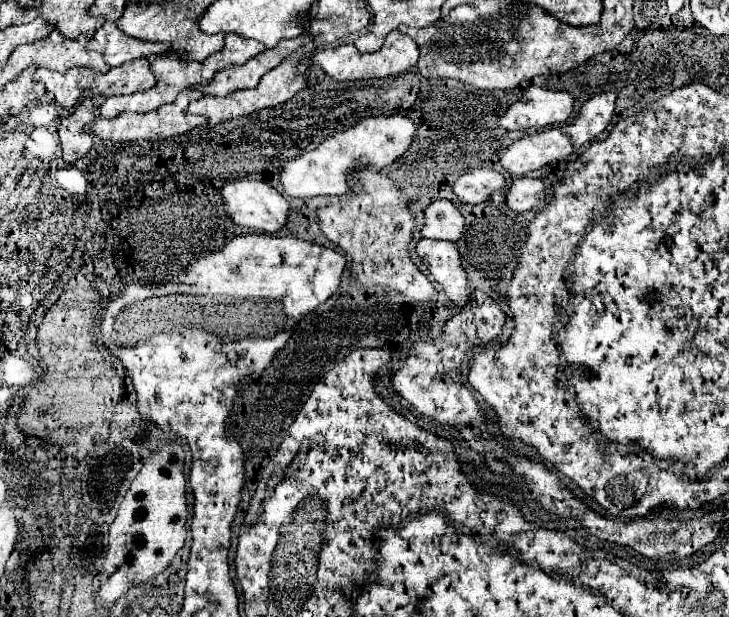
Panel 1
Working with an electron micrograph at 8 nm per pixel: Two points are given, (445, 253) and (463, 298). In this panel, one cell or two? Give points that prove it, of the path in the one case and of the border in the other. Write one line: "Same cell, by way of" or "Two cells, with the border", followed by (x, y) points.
Same cell, by way of (451, 282)

